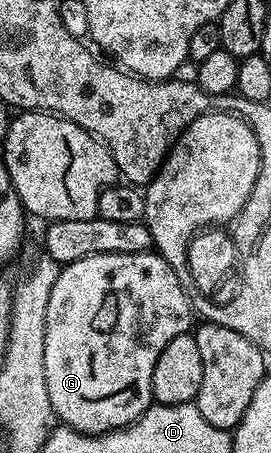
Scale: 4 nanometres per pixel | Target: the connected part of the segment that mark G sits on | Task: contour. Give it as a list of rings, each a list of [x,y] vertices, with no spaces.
[[[136,253],[133,255],[90,255],[81,261],[73,261],[66,264],[60,270],[49,293],[47,316],[45,317],[45,339],[44,339],[44,371],[47,382],[49,401],[60,424],[66,425],[88,435],[102,435],[116,430],[115,407],[135,407],[139,403],[139,375],[150,377],[157,365],[157,357],[173,341],[173,337],[186,335],[192,330],[193,312],[185,293],[181,289],[181,281],[171,266],[168,265],[158,253]]]

